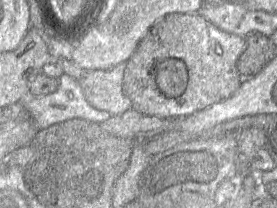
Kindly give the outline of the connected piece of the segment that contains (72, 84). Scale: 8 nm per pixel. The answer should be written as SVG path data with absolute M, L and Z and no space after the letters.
M65 73L58 78L55 92L27 97L21 102L38 130L73 118L99 124L111 117L107 111L92 107L84 97L79 80Z

